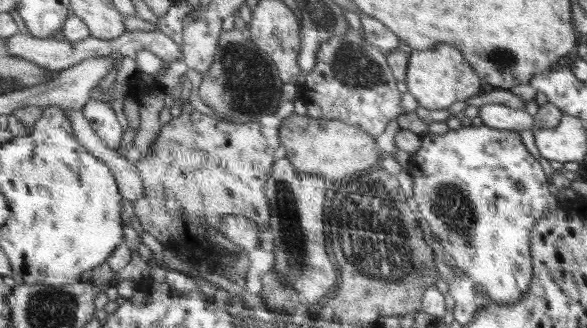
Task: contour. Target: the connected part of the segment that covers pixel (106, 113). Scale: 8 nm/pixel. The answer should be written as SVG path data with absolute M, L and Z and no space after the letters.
M90 99L83 112L92 121L92 125L109 148L114 149L121 146L125 128L109 101Z

